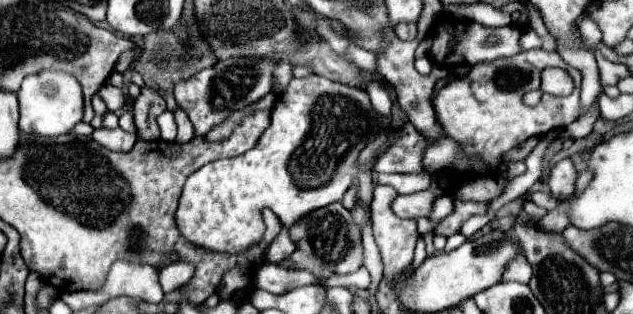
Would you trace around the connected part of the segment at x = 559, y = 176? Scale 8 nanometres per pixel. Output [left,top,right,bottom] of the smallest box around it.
[547,158,577,200]

